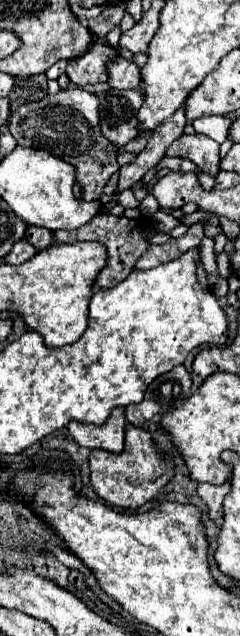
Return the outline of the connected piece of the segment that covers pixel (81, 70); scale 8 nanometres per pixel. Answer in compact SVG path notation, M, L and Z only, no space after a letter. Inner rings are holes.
M98 41L76 61L68 63L66 75L70 81L78 87L90 85L90 83L104 83L106 77L106 63L116 55L118 51L108 45L98 45Z

